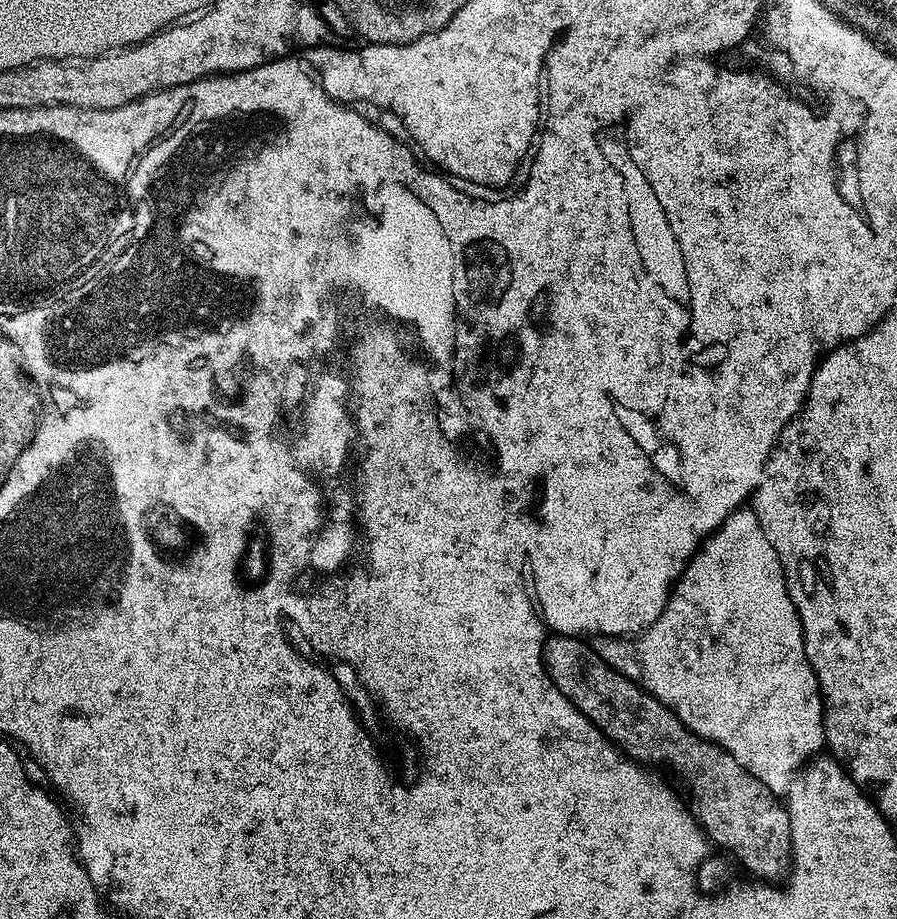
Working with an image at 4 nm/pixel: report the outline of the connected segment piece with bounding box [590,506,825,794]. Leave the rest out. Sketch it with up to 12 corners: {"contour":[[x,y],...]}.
{"contour":[[751,506],[598,658],[785,793],[821,681]]}

